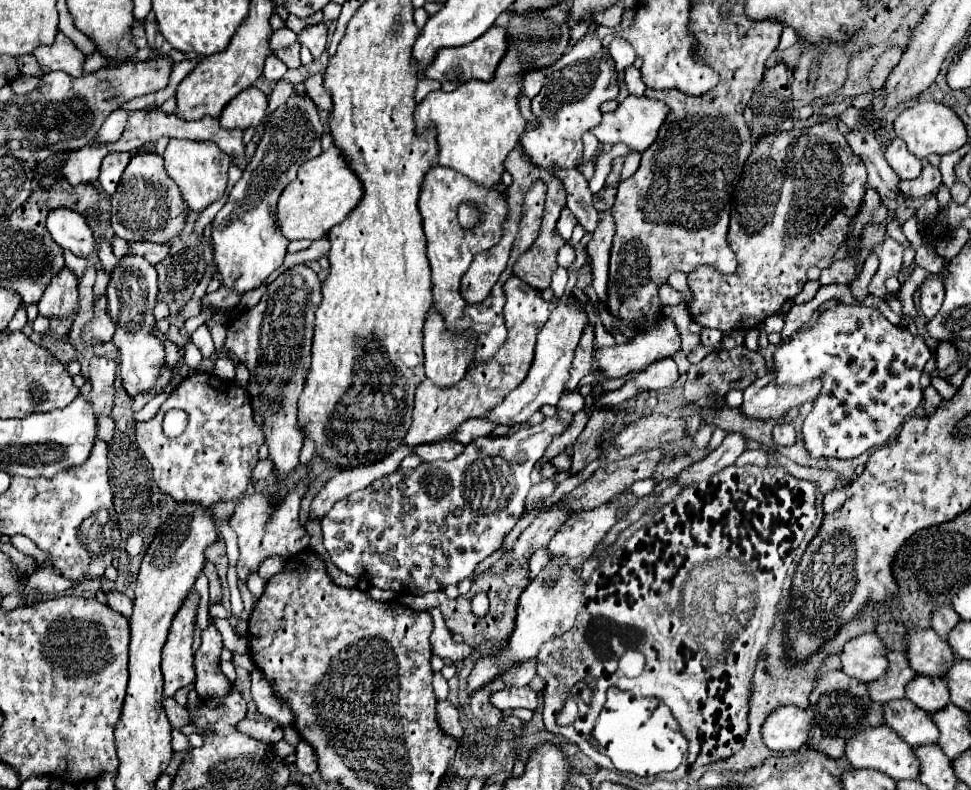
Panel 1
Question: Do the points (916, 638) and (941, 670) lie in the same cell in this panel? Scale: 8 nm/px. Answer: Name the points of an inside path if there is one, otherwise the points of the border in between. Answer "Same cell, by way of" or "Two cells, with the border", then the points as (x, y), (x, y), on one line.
Same cell, by way of (932, 650)

